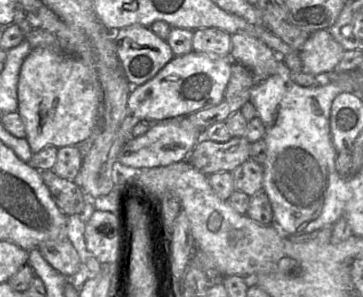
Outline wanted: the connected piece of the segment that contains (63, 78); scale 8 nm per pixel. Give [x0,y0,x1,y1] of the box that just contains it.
[17,48,102,154]

